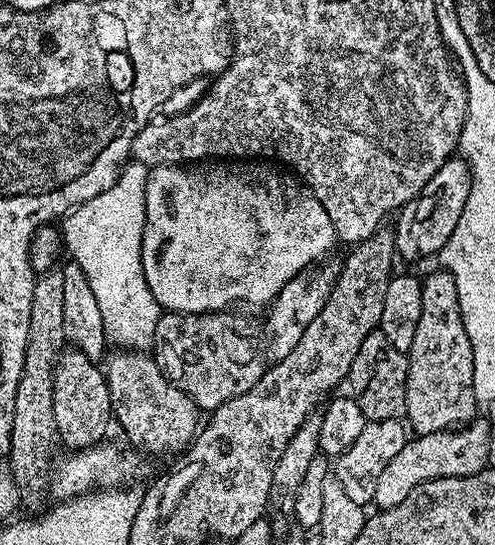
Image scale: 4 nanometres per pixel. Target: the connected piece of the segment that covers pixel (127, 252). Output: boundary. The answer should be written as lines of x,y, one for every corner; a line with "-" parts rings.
125,163
114,185
110,185
106,193
98,193
98,197
74,208
62,220
67,254
82,269
82,273
86,273
86,281
90,281
90,290
94,292
94,298
98,301
109,344
126,351
147,352
152,347
154,329
158,329
158,321
162,314
159,301
154,297
154,293
150,293
150,285
146,285
142,269
142,233
146,225
146,185
149,170
144,163

